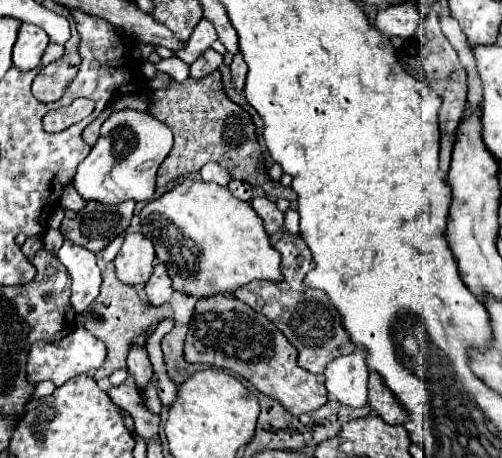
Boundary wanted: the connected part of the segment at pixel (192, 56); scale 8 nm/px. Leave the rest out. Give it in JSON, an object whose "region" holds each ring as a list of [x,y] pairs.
{"region":[[[202,18],[202,20],[196,24],[196,28],[194,28],[194,32],[192,32],[186,48],[184,48],[182,52],[178,52],[176,56],[182,58],[184,62],[192,64],[194,60],[198,60],[198,58],[212,46],[212,42],[214,42],[216,38],[218,38],[218,36],[216,36],[214,26],[212,26],[206,18]]]}

